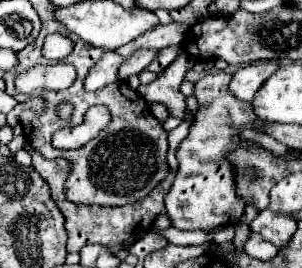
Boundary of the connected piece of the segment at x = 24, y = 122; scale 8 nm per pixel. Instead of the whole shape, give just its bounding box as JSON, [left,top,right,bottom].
[21,38,169,206]

